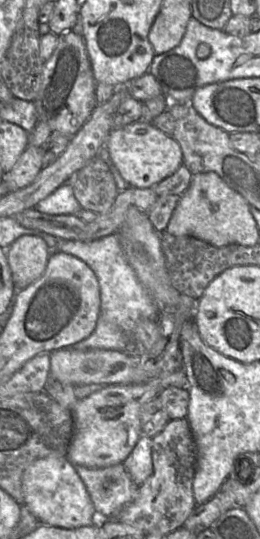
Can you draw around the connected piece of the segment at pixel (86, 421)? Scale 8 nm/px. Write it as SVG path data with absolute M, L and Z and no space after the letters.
M158 381L105 385L88 397L77 400L73 409L74 433L66 454L67 459L73 465L88 468L104 468L123 463L141 438L142 406L158 396L163 389Z

